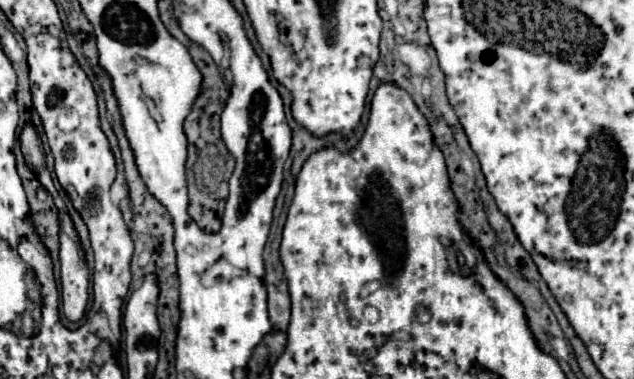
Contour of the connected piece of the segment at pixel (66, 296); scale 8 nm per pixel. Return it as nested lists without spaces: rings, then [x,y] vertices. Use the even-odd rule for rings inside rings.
[[[67,213],[59,214],[59,225],[62,312],[70,322],[76,322],[84,316],[88,304],[88,268],[80,256],[78,235]]]

